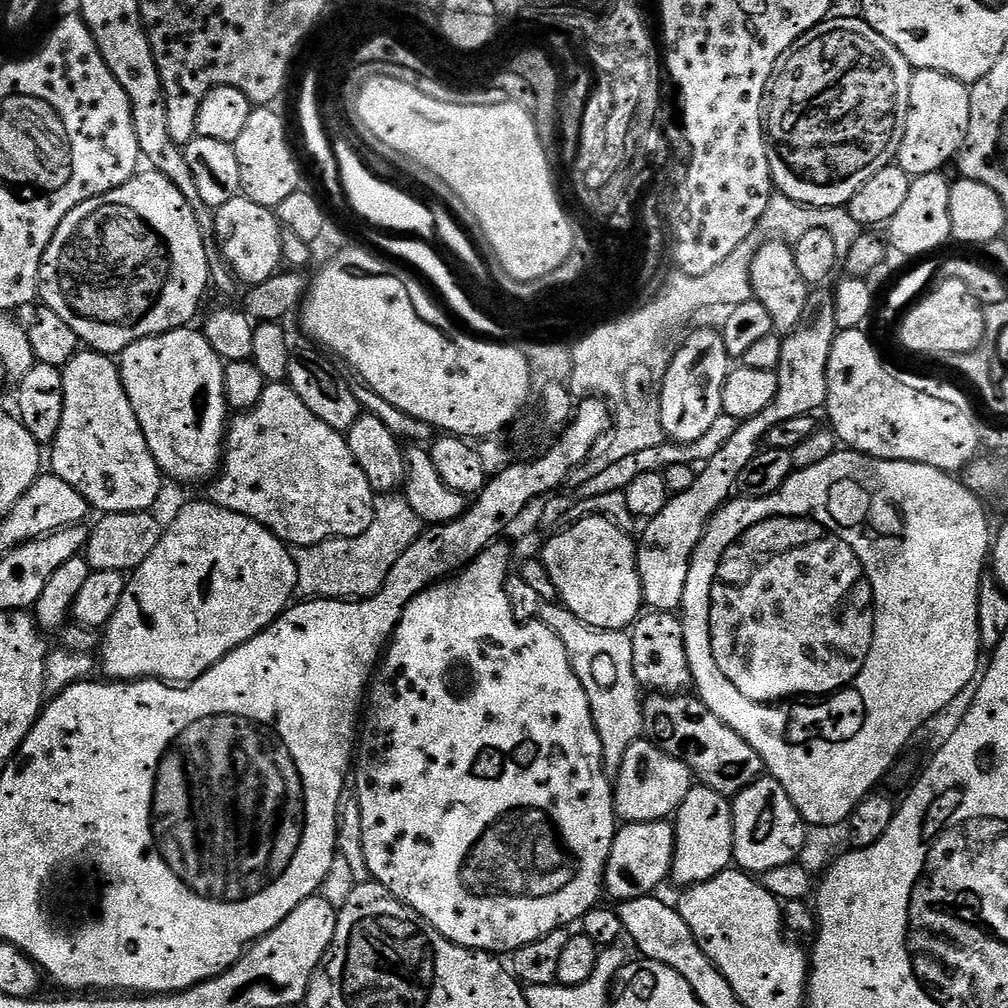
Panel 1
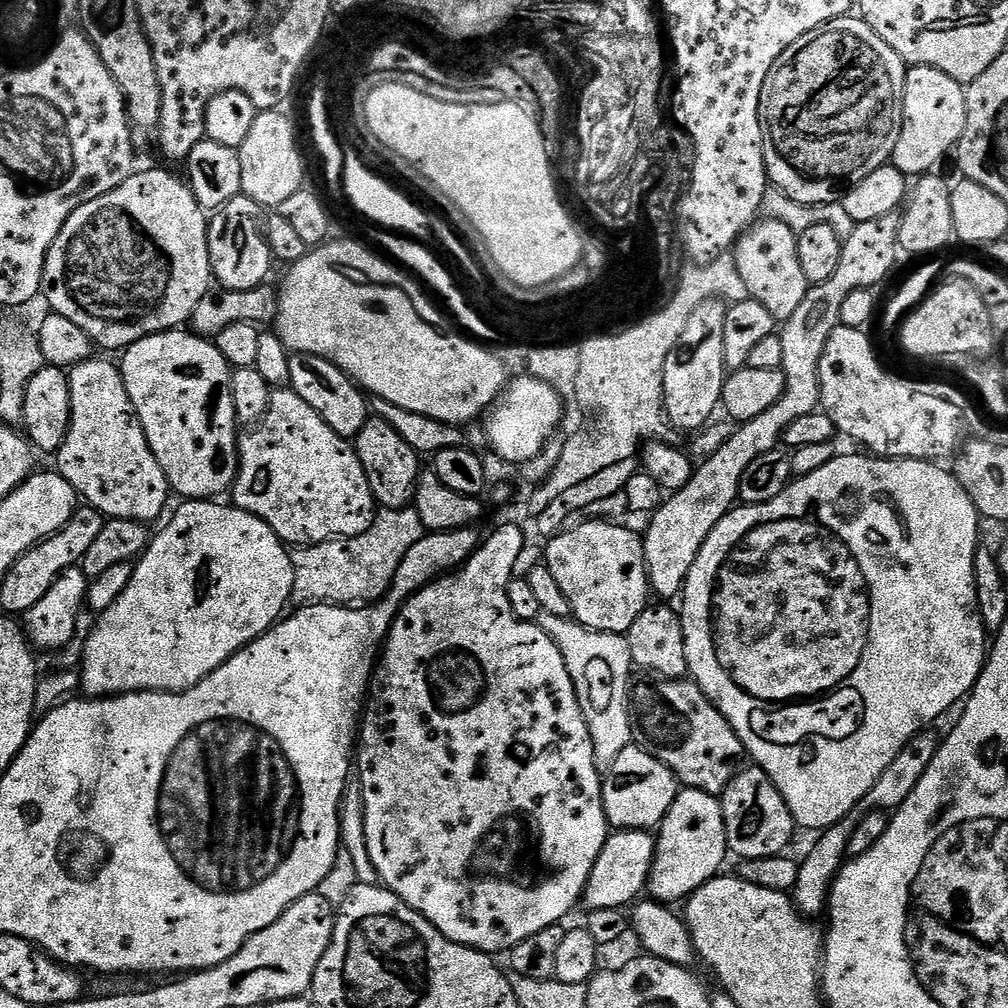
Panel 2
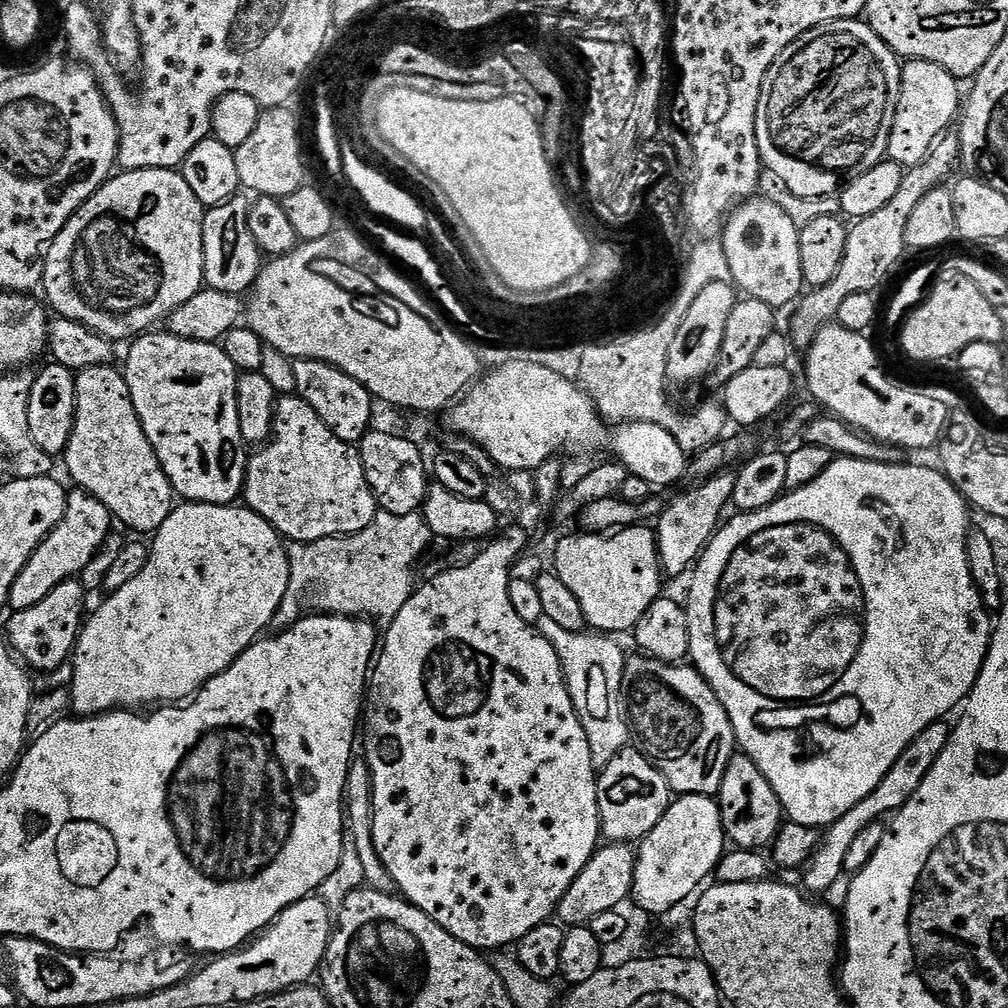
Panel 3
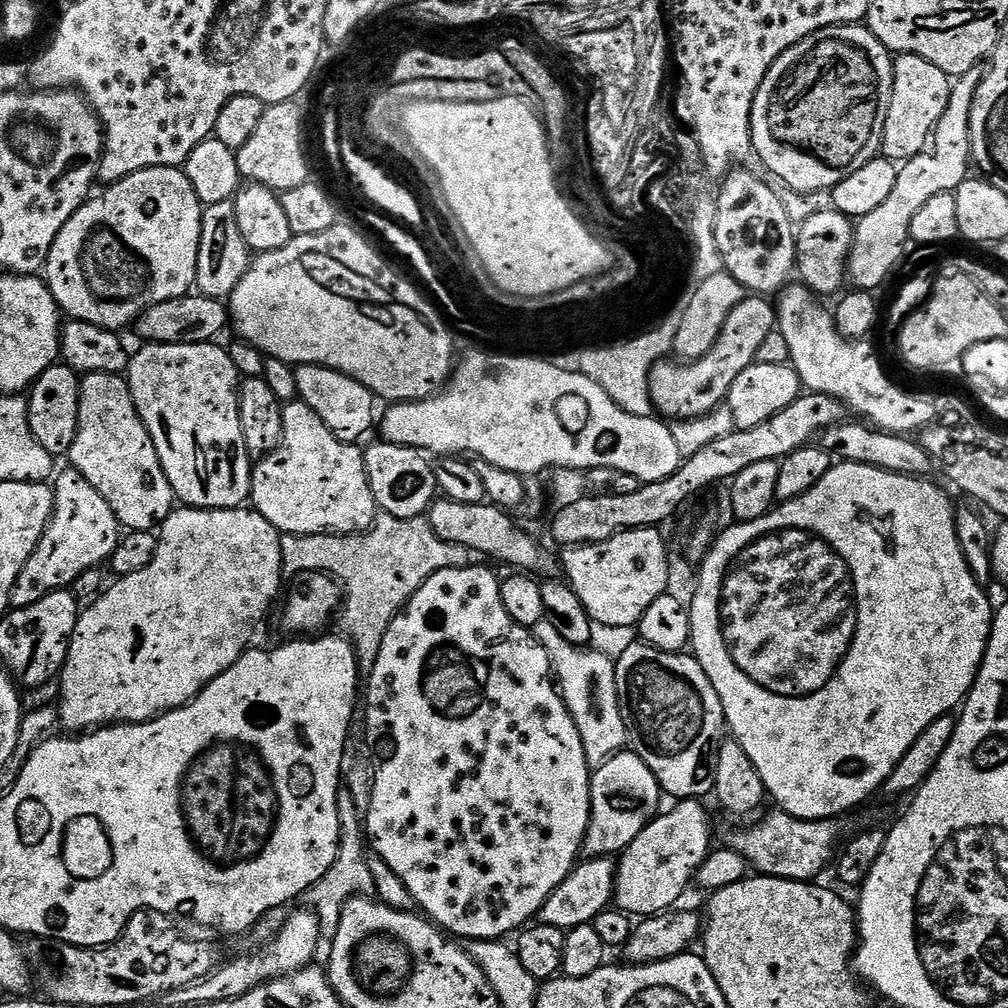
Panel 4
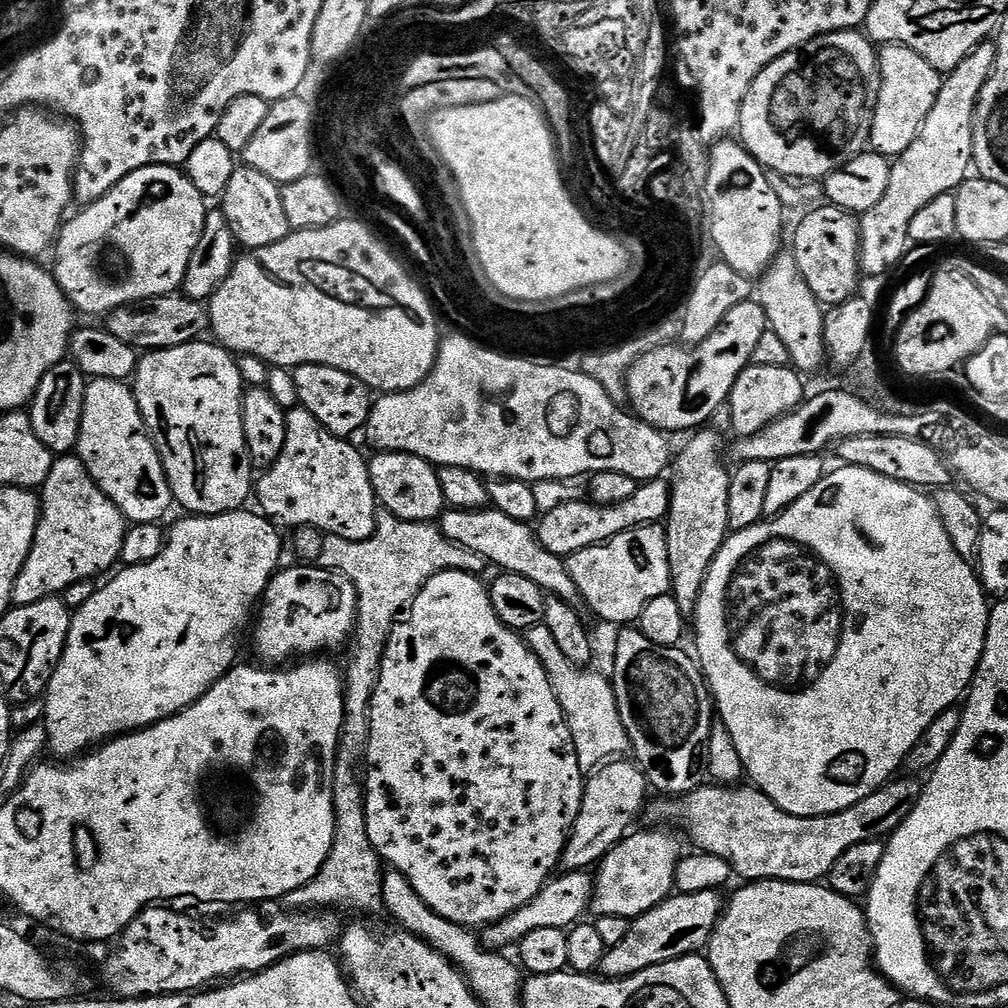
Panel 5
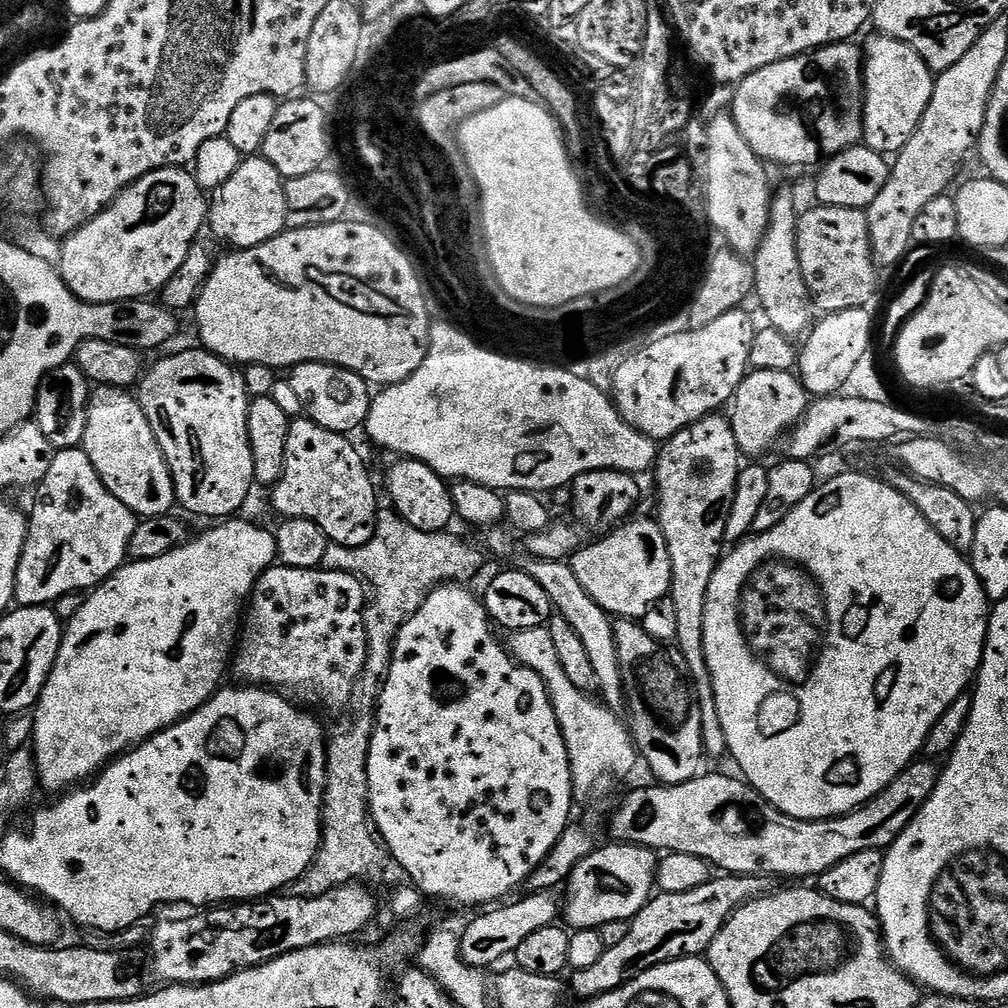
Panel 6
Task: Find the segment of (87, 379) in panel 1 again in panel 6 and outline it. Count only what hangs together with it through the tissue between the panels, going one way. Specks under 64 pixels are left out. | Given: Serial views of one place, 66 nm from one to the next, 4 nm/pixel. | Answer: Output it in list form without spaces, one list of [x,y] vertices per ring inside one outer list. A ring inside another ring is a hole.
[[[100,386],[89,395],[82,447],[90,462],[94,462],[94,470],[98,470],[98,478],[102,478],[106,490],[137,517],[166,516],[177,507],[168,463],[139,399],[131,391]]]

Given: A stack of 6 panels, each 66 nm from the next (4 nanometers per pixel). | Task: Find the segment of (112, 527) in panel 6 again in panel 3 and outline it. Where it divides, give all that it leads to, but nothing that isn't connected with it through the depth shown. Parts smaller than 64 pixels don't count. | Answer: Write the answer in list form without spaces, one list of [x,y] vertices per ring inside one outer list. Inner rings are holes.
[[[83,490],[69,491],[62,522],[54,526],[54,530],[42,541],[38,550],[34,550],[26,566],[22,566],[18,578],[14,578],[14,586],[10,586],[8,608],[12,612],[30,610],[30,606],[38,606],[38,602],[42,602],[42,598],[46,598],[46,594],[50,594],[54,586],[79,577],[86,562],[90,562],[90,558],[94,558],[94,554],[98,554],[100,547],[108,541],[112,527],[112,516],[106,506],[98,502],[98,498]]]

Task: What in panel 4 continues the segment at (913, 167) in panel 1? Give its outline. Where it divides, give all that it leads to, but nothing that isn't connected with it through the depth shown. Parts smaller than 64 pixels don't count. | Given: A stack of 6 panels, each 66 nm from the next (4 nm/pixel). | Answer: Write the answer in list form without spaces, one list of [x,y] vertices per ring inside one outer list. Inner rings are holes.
[[[903,54],[895,57],[892,65],[892,97],[886,102],[886,111],[882,119],[884,129],[882,130],[882,152],[887,159],[893,162],[913,160],[913,158],[924,151],[930,143],[932,132],[938,126],[938,118],[946,114],[946,102],[950,102],[953,81],[934,62],[926,62],[926,58],[917,56],[906,56]]]

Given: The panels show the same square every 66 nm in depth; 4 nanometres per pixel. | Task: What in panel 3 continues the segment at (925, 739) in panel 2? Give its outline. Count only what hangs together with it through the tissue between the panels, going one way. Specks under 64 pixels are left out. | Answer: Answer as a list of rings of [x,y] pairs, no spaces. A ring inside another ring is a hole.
[[[937,722],[926,726],[926,730],[922,730],[922,734],[918,734],[918,738],[914,738],[914,742],[910,742],[910,746],[906,746],[906,750],[902,750],[898,762],[894,762],[894,766],[890,766],[886,778],[882,778],[882,782],[878,782],[878,786],[874,786],[871,794],[825,829],[811,859],[802,872],[805,884],[803,887],[809,893],[822,896],[822,893],[828,891],[840,876],[843,877],[846,853],[850,850],[854,839],[858,838],[859,831],[884,818],[880,816],[886,815],[885,817],[887,817],[898,812],[910,797],[918,794],[918,786],[922,786],[922,778],[926,778],[926,774],[930,774],[930,770],[934,770],[934,762],[938,762],[942,750],[946,750],[946,742],[952,737],[952,728],[946,725],[947,723]]]

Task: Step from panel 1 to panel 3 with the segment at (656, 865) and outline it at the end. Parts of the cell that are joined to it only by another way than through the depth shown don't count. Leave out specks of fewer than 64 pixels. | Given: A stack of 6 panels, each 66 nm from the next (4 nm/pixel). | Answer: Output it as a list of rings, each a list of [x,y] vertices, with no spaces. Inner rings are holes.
[[[608,842],[597,847],[590,862],[582,870],[582,874],[574,878],[570,890],[560,899],[559,923],[564,926],[588,926],[600,914],[614,911],[618,902],[627,900],[632,895],[635,865],[636,852],[629,845]]]

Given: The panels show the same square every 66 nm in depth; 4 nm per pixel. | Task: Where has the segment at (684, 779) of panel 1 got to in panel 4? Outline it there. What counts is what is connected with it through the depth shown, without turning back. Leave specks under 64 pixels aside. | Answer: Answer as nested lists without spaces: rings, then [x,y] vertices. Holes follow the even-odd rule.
[[[621,750],[592,772],[590,790],[590,822],[584,839],[583,855],[588,858],[612,858],[625,852],[642,834],[642,830],[656,819],[661,811],[662,793],[650,766],[642,762],[635,752]]]

